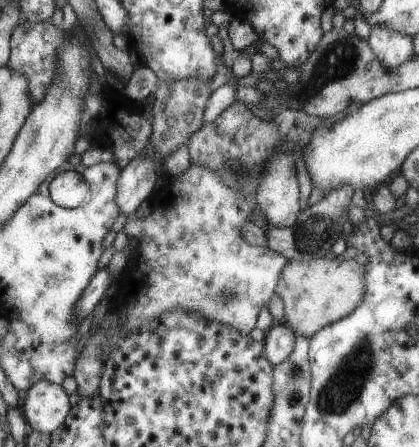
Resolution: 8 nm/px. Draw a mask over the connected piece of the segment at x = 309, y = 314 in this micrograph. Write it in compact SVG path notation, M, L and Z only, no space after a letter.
M325 256L312 261L289 261L283 269L276 292L286 306L283 322L297 335L312 337L326 326L349 316L366 296L366 266L342 256Z

